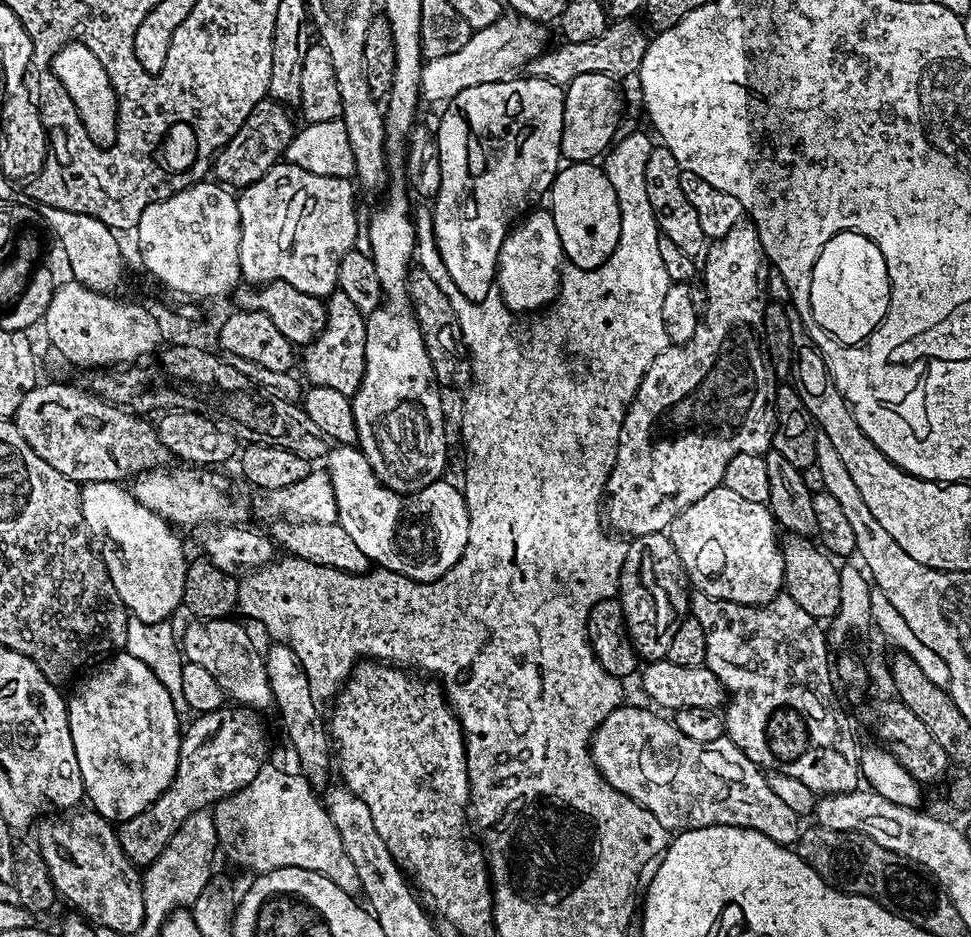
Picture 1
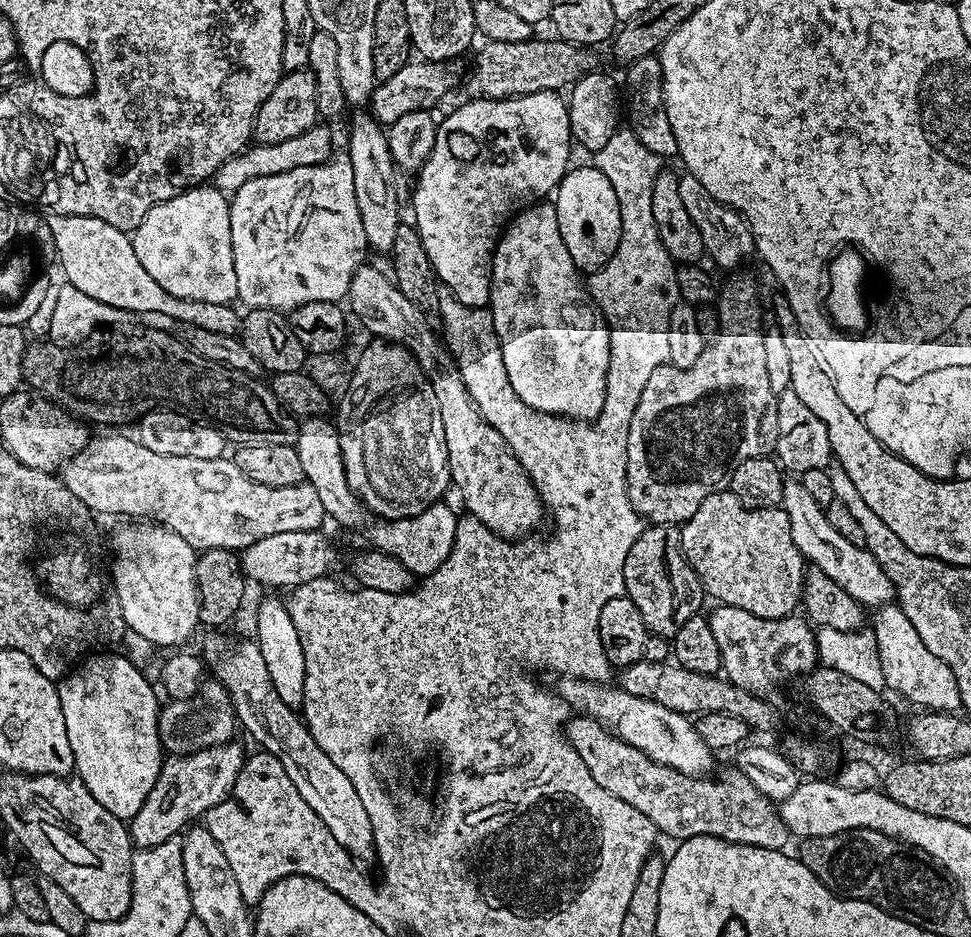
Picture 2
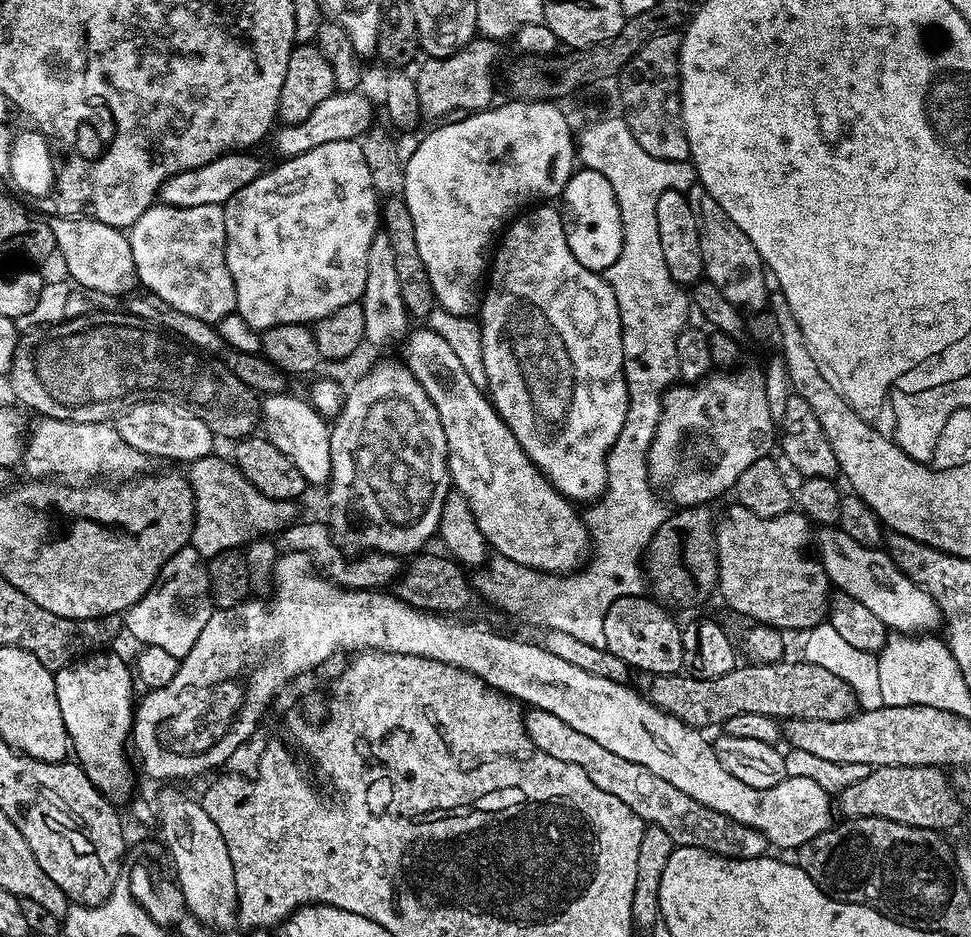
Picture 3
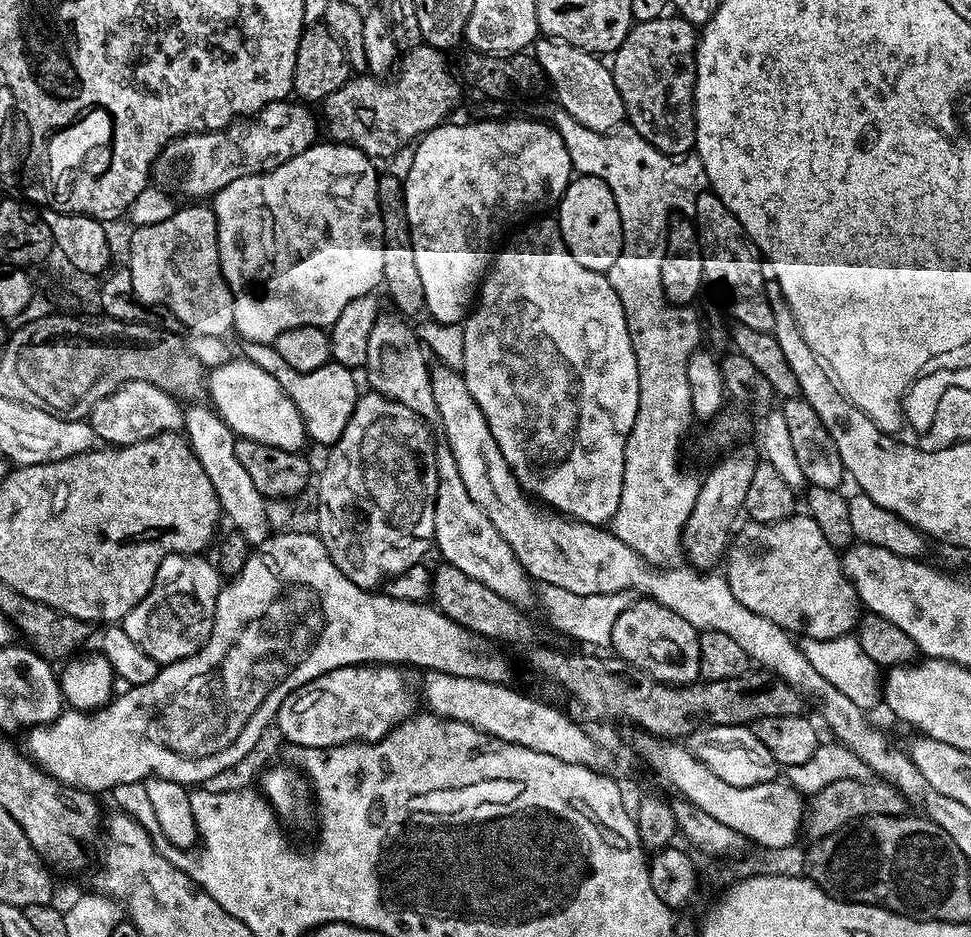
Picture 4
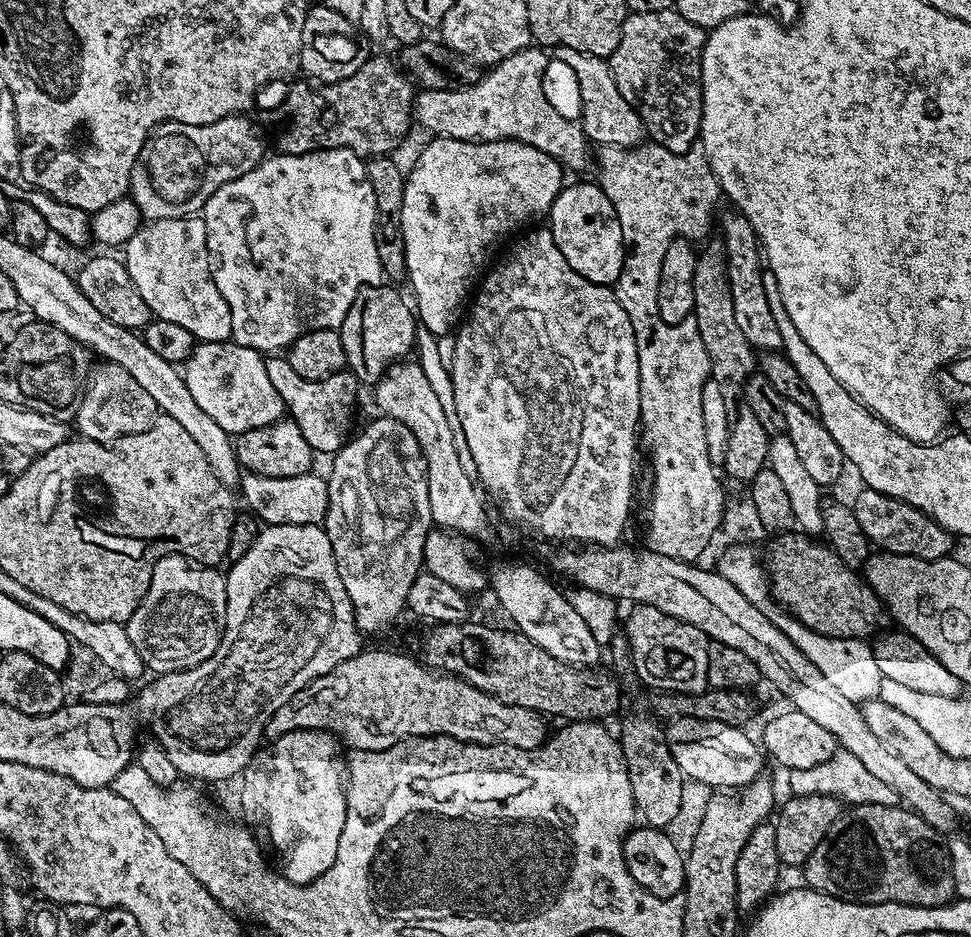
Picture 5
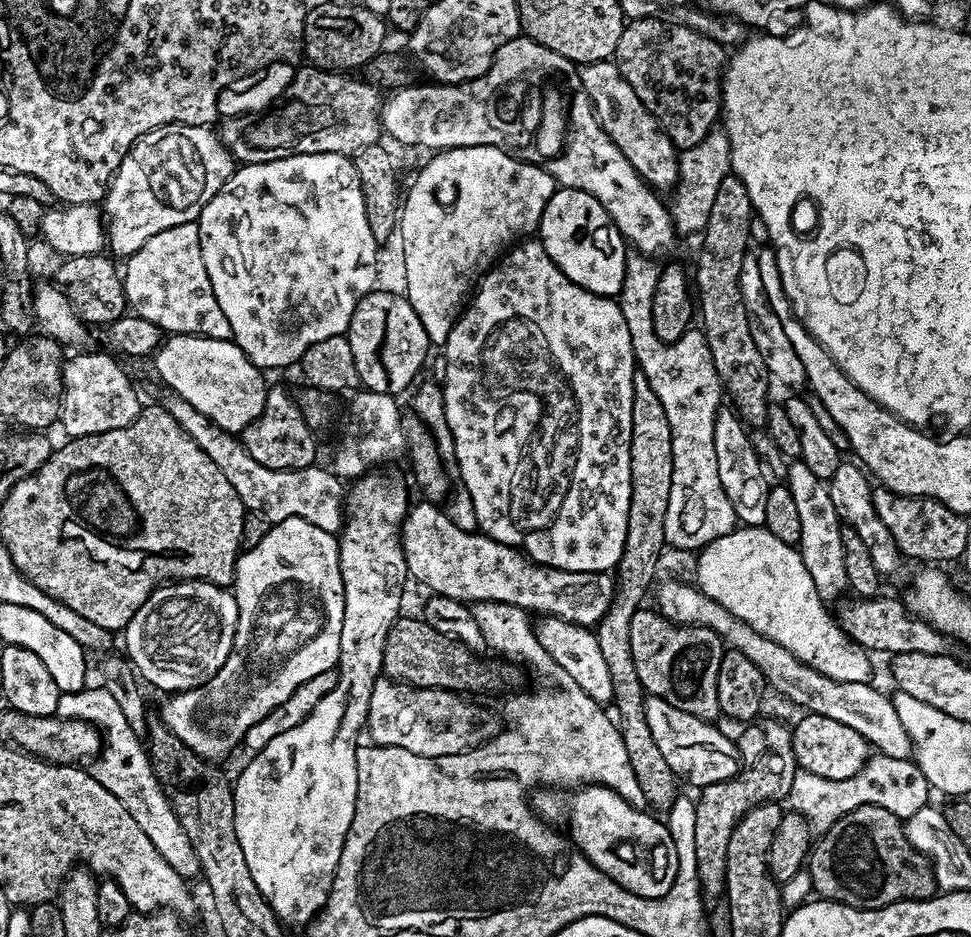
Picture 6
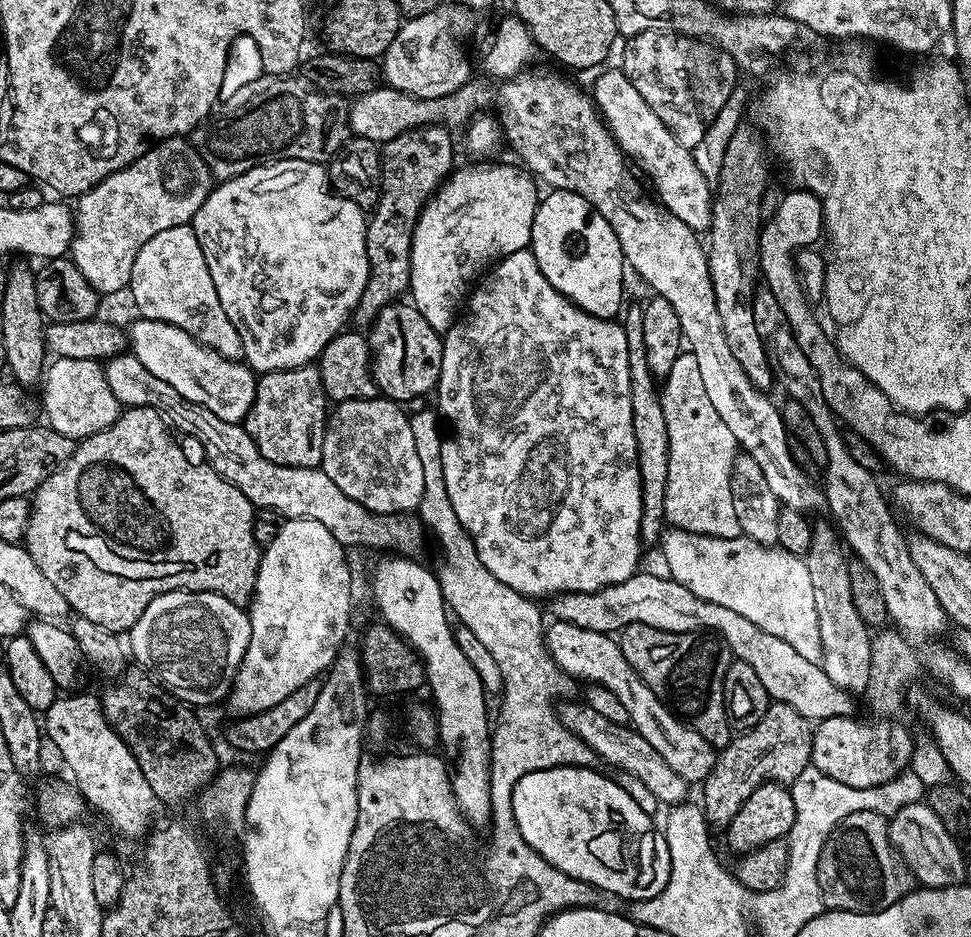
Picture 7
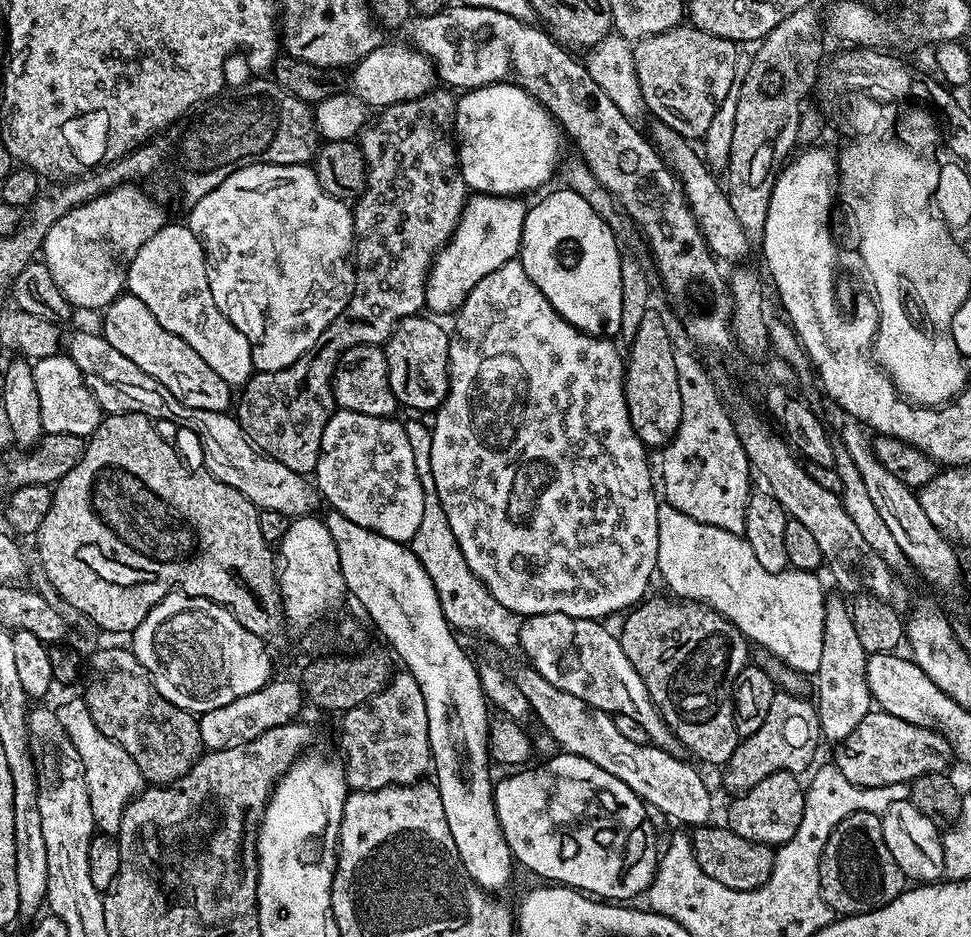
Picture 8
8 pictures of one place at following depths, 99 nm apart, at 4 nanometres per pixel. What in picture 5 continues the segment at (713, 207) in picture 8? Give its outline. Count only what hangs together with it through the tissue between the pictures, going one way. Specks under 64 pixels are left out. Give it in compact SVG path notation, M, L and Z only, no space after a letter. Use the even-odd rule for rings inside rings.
M562 47L555 49L554 56L566 62L577 75L578 84L581 86L581 106L583 108L580 125L591 143L598 146L635 147L645 139L644 124L638 118L632 102L622 98L621 91L615 85L607 59L588 56L585 52Z

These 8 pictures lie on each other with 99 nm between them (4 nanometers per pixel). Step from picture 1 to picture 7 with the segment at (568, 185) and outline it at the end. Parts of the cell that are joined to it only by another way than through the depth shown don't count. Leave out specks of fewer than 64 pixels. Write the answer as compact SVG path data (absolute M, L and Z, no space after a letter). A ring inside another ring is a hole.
M559 190L547 194L549 196L545 195L536 208L530 245L542 274L546 274L546 282L591 316L603 320L619 317L625 303L626 265L622 246L618 246L610 222L606 222L600 211L582 198L582 194Z

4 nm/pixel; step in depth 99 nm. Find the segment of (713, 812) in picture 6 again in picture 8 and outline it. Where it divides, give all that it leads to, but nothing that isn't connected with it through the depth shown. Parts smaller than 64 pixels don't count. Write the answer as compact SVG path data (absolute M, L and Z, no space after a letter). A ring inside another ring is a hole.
M777 691L774 702L770 702L770 711L766 713L766 722L762 722L762 726L758 726L754 734L743 737L736 745L734 754L722 768L724 784L733 788L733 793L739 794L746 788L752 788L762 778L775 772L804 774L804 771L807 773L813 767L816 743L821 743L822 740L820 719L815 703L811 699L803 700L804 698L795 692Z

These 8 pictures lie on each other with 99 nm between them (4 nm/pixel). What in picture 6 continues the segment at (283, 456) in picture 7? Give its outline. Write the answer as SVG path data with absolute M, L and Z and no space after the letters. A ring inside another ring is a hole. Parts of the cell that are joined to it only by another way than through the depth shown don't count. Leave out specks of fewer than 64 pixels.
M268 388L266 402L262 414L254 418L244 427L242 439L244 449L254 458L254 462L262 462L270 470L298 470L310 468L317 463L316 440L314 430L306 422L300 409L299 399L292 396L284 388Z

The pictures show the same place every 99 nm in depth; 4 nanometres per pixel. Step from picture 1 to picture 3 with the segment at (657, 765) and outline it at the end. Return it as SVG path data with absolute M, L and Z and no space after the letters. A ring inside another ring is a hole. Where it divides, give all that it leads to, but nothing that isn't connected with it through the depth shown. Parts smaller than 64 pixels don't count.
M537 708L531 709L524 717L524 729L538 750L550 754L550 758L558 758L562 762L578 765L598 786L598 790L606 790L606 794L614 794L618 802L626 802L634 814L638 814L645 825L653 824L666 834L670 834L673 845L681 848L704 848L719 856L729 856L735 860L758 858L769 851L770 845L764 835L742 822L736 822L718 810L710 810L702 806L690 794L682 794L666 778L658 778L658 774L650 774L646 766L638 766L638 762L630 762L626 758L618 758L618 754L610 754L606 746L598 746L594 738L586 738L586 734L578 734L562 718L554 718L554 714L546 714Z

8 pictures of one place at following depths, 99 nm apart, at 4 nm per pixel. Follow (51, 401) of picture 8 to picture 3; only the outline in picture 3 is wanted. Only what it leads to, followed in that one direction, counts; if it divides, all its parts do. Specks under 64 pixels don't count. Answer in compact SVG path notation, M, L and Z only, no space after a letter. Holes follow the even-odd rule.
M143 400L141 404L134 404L120 413L114 424L122 442L134 446L134 450L145 452L149 458L161 456L164 460L205 460L213 455L212 443L214 437L210 426L202 422L194 414L177 410L171 404L162 400Z

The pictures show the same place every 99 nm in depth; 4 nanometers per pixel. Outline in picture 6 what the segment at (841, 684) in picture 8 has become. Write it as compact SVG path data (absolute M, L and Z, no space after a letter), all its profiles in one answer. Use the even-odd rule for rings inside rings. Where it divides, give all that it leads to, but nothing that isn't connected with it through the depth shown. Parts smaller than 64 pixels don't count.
M796 458L791 461L788 468L786 483L790 495L794 498L800 515L802 534L798 551L802 562L806 562L806 570L810 570L810 578L814 578L814 586L818 594L826 602L833 602L843 592L849 591L848 575L846 574L846 546L842 542L842 523L838 510L834 510L834 502L830 499L828 481L810 471L802 459Z

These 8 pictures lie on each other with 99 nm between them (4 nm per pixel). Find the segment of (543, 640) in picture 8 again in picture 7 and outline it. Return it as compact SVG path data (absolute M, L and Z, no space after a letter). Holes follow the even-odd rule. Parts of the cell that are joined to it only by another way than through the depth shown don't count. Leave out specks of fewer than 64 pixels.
M556 620L547 625L544 642L548 645L548 652L554 658L554 662L565 674L577 681L589 680L589 685L613 692L618 702L626 706L628 724L642 738L646 738L675 774L680 775L689 785L699 785L710 774L710 770L714 770L717 749L713 748L710 742L706 742L702 734L698 734L684 723L667 704L663 704L654 694L654 690L646 686L646 682L642 682L642 678L633 670L630 662L626 662L619 643L609 633L582 630L582 626Z

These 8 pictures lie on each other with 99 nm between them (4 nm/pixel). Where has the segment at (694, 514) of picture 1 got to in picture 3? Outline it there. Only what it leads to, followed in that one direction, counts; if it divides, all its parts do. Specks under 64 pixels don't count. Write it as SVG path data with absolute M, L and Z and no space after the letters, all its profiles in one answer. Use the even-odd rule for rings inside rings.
M738 502L733 503L733 508L730 509L729 512L721 518L721 520L719 517L718 523L716 524L716 570L718 573L718 592L721 592L721 594L724 595L725 602L728 603L729 606L732 607L738 615L749 616L749 618L752 619L752 622L755 622L756 624L767 624L769 628L778 628L781 630L789 630L788 628L804 628L803 630L812 630L815 629L816 625L825 623L826 617L828 615L828 602L830 599L830 581L827 574L824 573L824 567L820 565L819 559L813 558L811 555L809 555L810 557L808 557L807 554L804 553L807 548L808 551L810 548L810 532L808 536L808 528L810 529L810 521L808 517L799 510L790 510L786 514L782 514L781 516L775 516L774 518L762 518L758 514L754 514L750 510L746 510Z

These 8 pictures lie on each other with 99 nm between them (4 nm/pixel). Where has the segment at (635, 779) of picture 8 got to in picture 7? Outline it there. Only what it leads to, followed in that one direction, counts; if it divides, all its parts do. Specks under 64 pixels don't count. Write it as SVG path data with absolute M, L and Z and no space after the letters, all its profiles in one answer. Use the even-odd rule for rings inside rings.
M564 700L557 705L557 716L580 740L590 746L593 755L606 763L620 769L621 773L638 778L648 790L655 801L662 801L666 806L679 804L687 799L690 786L680 775L667 765L666 760L654 750L646 738L642 738L636 730L629 725L614 723L603 717L598 711L587 704L581 706L575 700Z

